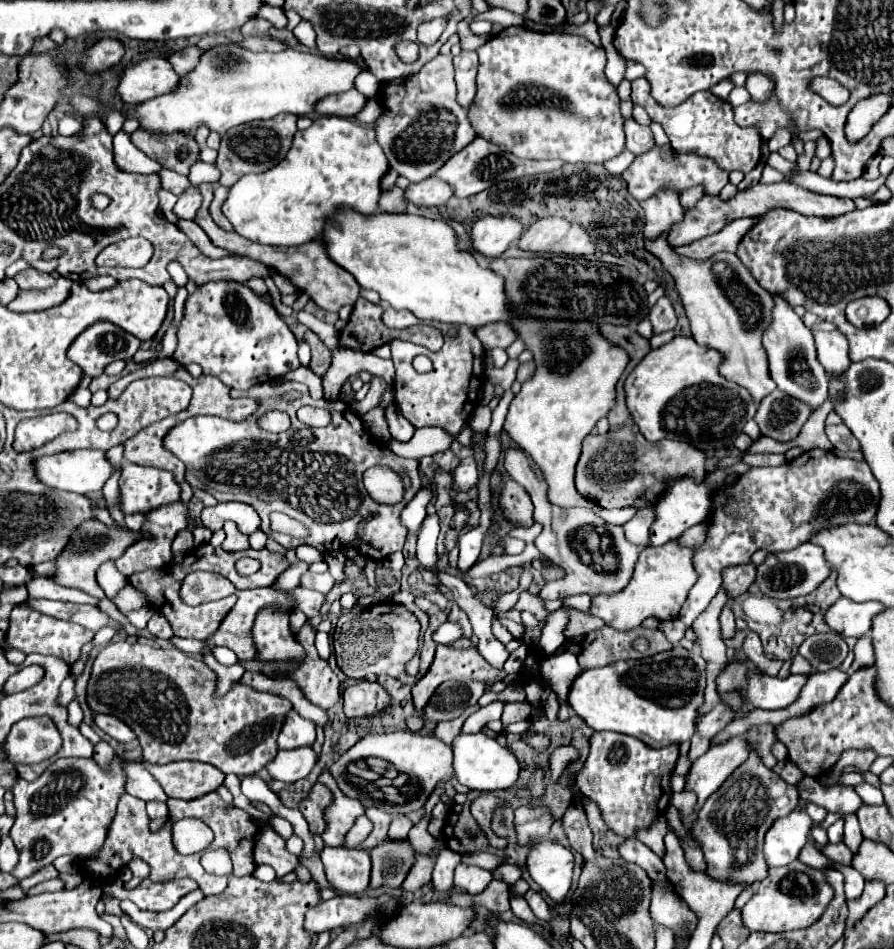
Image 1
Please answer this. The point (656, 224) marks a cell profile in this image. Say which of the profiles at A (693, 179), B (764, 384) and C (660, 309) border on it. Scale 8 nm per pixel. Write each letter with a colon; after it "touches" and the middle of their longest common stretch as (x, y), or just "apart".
A: touches (659, 191)
B: touches (656, 238)
C: apart

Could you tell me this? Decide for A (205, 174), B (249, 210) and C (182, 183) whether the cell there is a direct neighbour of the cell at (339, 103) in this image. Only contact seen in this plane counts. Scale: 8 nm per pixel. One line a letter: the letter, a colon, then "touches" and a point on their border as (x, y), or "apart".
A: apart
B: touches (333, 115)
C: apart

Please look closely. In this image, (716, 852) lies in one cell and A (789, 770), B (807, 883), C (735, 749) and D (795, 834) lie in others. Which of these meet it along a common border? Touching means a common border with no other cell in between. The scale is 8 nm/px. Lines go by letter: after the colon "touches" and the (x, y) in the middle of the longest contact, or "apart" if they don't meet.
A: touches (783, 778)
B: touches (764, 878)
C: touches (725, 779)
D: touches (764, 836)

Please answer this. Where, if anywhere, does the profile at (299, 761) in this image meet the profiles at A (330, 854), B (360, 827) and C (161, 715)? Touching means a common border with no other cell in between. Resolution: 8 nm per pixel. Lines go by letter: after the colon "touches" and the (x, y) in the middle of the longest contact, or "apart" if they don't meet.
A: apart
B: apart
C: touches (272, 757)

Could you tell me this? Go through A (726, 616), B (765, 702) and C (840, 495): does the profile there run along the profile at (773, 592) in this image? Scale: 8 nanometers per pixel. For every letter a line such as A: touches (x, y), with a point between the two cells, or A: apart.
A: apart
B: apart
C: touches (786, 550)

